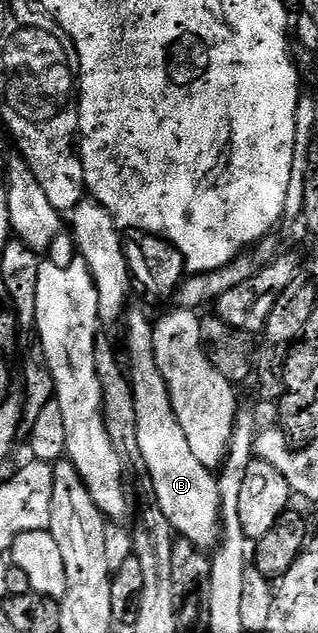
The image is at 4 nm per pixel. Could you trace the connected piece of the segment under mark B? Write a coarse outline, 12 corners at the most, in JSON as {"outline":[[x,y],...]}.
{"outline":[[123,319],[139,452],[180,537],[216,547],[217,474],[199,464],[155,360],[154,323]]}

